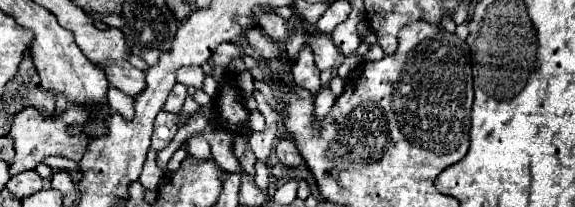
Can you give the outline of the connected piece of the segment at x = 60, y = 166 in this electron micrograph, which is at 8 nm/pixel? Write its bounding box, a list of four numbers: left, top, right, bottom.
[43,156,79,172]

